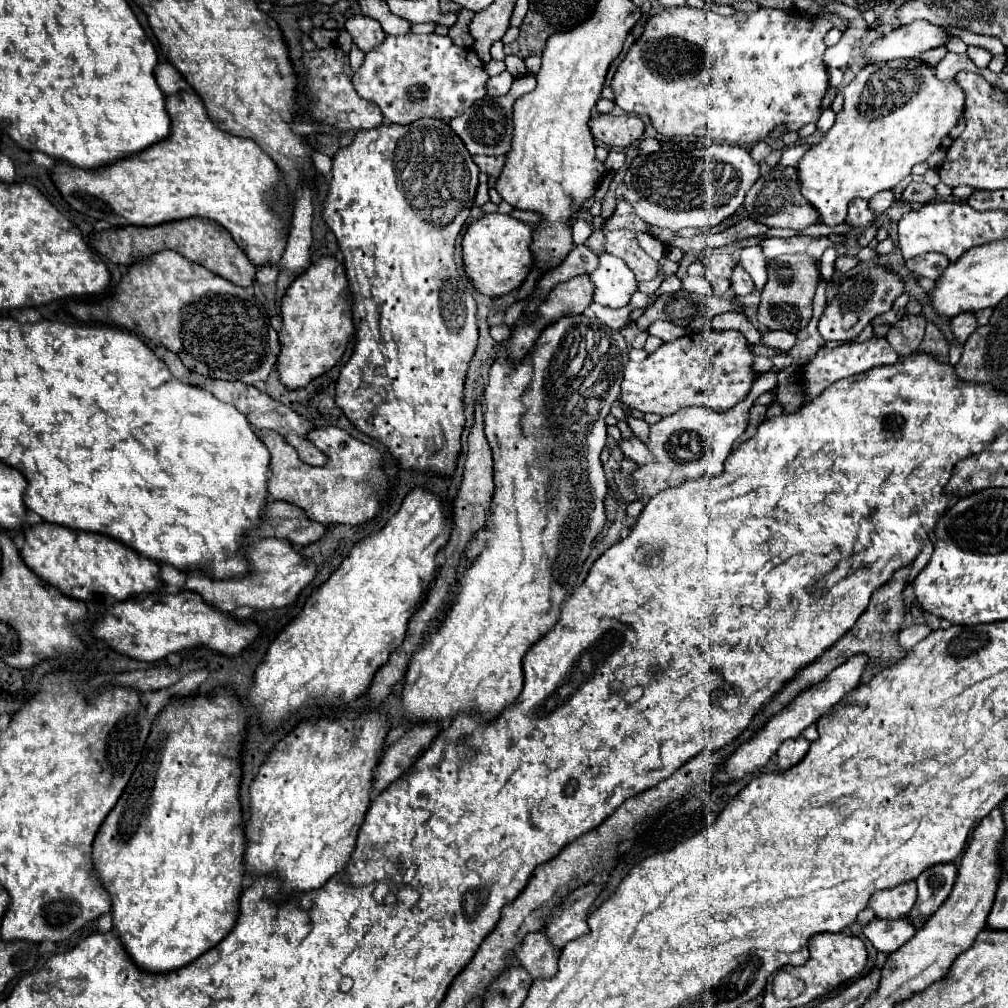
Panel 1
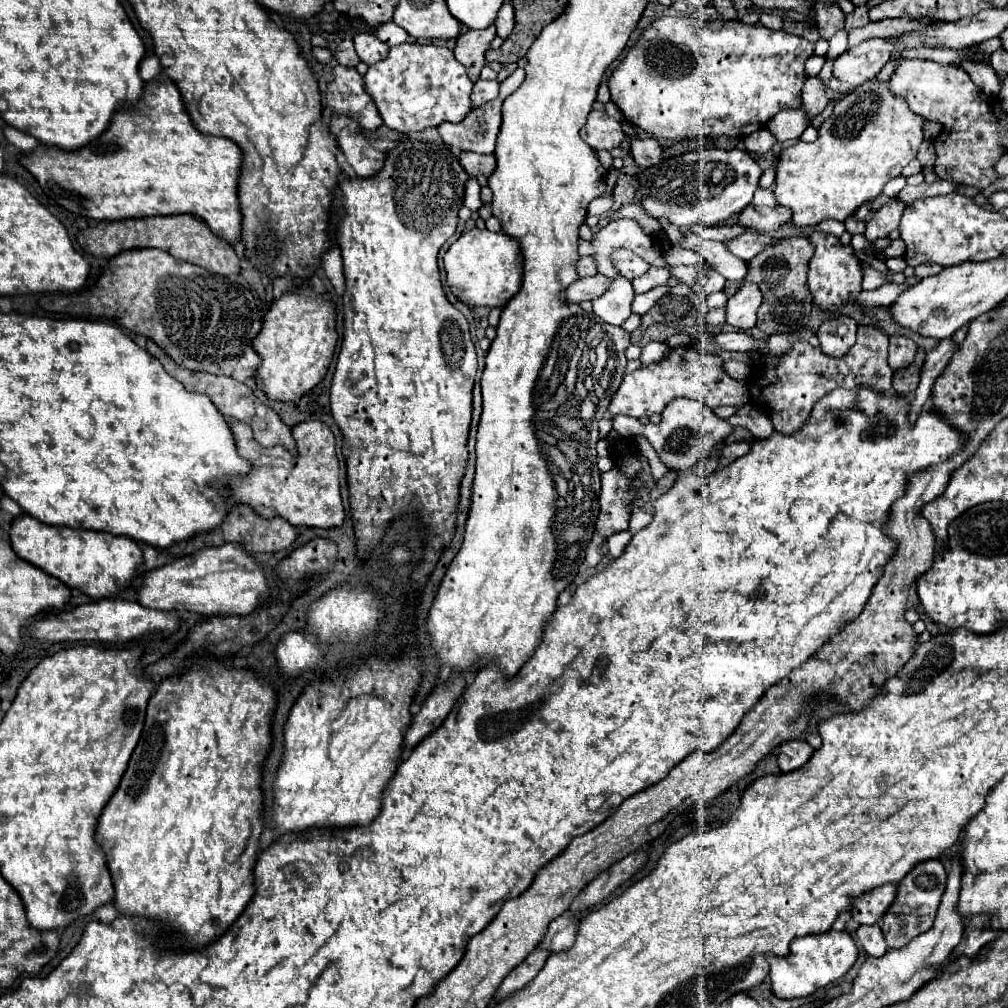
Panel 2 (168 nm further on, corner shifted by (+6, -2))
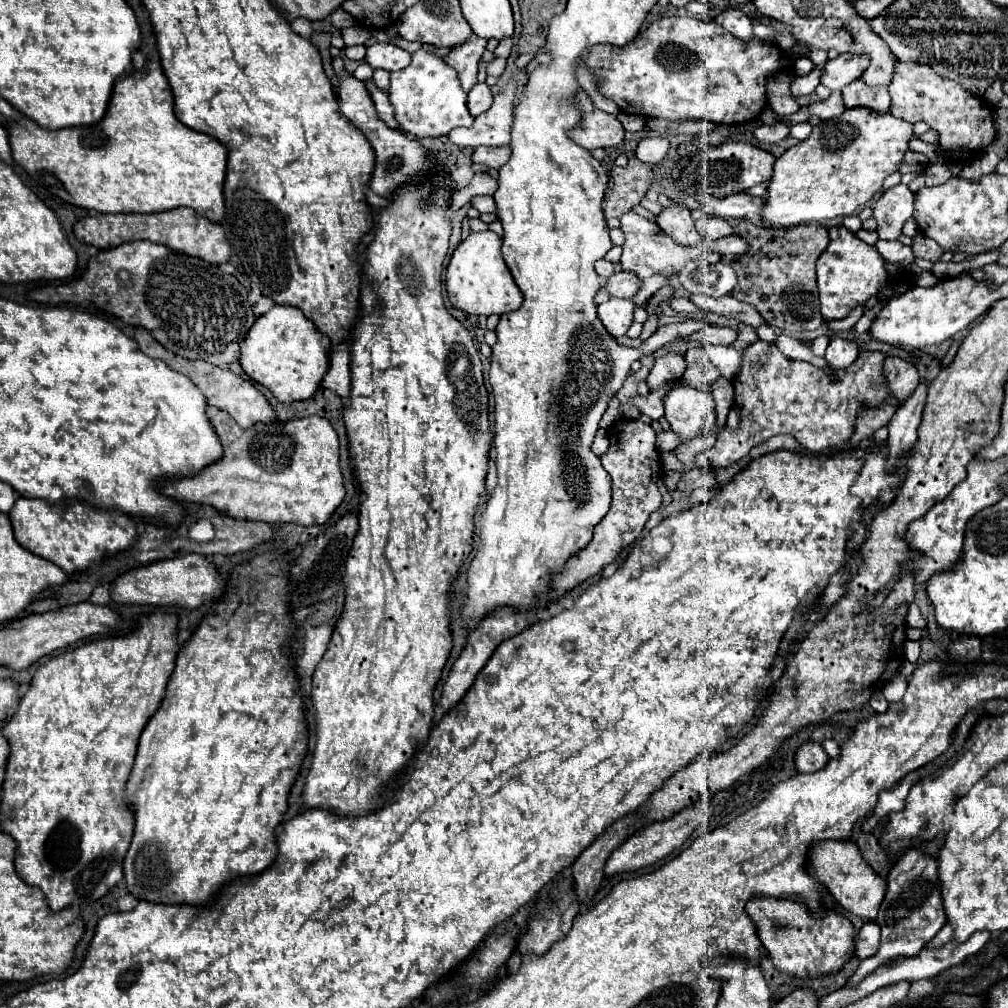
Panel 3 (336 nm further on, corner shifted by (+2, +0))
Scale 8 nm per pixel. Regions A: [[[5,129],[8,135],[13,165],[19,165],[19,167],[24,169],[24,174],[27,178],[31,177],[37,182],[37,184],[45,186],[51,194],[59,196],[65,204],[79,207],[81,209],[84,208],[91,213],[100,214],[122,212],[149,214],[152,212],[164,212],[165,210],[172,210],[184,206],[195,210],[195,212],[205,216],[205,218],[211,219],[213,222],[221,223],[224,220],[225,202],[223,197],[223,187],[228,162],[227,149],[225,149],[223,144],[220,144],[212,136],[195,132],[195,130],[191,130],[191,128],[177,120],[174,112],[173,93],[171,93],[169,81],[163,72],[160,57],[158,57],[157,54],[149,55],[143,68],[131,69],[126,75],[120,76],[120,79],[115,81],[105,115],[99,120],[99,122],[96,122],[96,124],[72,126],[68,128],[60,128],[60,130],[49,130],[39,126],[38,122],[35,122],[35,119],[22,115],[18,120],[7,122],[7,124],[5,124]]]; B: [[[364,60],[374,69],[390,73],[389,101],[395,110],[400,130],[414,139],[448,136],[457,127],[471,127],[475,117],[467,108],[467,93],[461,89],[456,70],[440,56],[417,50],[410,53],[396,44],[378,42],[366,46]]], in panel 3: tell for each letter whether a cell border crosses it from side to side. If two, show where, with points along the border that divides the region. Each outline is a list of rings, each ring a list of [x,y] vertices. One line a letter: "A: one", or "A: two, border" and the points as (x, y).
A: one
B: two, border (412, 53), (408, 65), (390, 73)

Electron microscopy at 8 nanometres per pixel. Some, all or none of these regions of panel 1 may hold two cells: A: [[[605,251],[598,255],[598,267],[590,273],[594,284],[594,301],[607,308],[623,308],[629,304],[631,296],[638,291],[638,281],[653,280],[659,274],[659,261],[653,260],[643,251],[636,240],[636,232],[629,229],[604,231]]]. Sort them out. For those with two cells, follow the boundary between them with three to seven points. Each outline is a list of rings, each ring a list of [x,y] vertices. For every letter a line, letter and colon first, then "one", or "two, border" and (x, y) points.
A: two, border (606, 252), (622, 259), (638, 280)

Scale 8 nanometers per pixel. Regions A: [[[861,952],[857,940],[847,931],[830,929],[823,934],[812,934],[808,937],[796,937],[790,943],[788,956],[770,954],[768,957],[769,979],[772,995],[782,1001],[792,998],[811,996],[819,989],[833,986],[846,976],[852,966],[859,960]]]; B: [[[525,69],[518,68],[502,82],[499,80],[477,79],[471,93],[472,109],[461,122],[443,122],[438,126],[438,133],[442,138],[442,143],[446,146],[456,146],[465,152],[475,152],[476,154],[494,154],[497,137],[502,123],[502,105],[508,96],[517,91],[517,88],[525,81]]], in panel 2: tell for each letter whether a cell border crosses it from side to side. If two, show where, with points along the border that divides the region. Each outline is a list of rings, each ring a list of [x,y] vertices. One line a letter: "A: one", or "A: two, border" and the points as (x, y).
A: one
B: two, border (502, 83), (495, 97), (472, 108)

